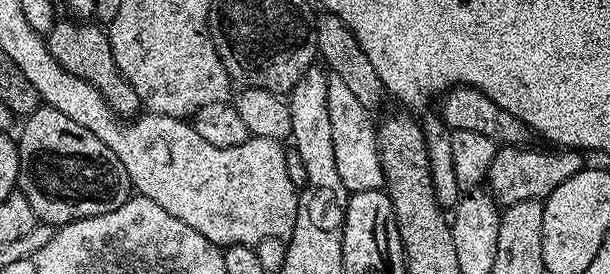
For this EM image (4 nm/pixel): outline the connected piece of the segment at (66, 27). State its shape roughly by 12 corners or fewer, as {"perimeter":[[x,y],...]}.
{"perimeter":[[60,18],[45,37],[61,69],[89,81],[116,116],[140,114],[95,21]]}

